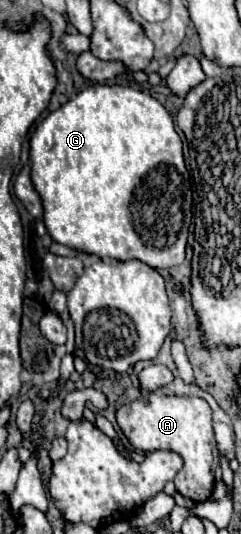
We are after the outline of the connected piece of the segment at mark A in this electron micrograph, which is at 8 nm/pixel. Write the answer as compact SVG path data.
M146 393L134 399L132 403L118 407L116 419L134 449L142 449L144 453L156 449L168 449L182 455L184 467L178 473L178 479L174 481L176 491L180 495L192 499L194 503L202 503L212 495L216 483L212 467L214 467L214 457L218 453L212 431L212 411L204 399Z

